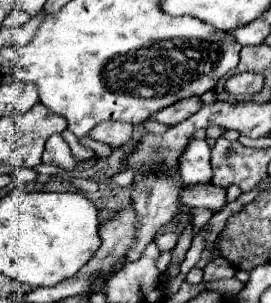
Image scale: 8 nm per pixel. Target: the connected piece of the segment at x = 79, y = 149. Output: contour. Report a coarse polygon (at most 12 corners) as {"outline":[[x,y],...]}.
{"outline":[[70,130],[62,136],[76,160],[90,160],[94,150],[84,148]]}

